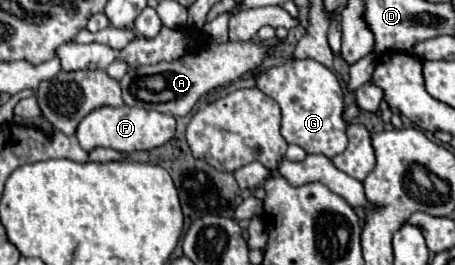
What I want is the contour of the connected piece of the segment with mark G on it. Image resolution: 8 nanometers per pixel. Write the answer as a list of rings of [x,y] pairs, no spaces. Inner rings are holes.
[[[303,59],[303,61],[293,61],[289,65],[279,65],[271,67],[269,71],[263,71],[257,79],[257,87],[275,99],[283,111],[281,119],[281,135],[287,139],[287,143],[295,143],[303,147],[307,153],[323,153],[325,157],[339,155],[347,147],[347,135],[345,135],[345,121],[341,119],[343,113],[343,89],[339,85],[339,79],[331,69],[321,65],[315,59]]]

